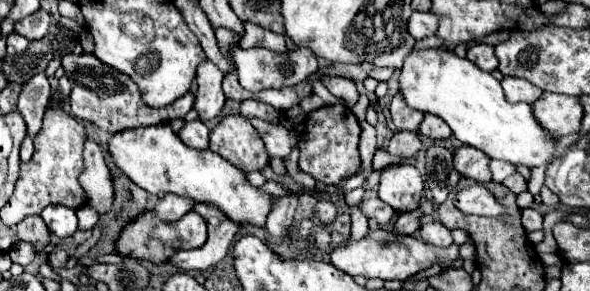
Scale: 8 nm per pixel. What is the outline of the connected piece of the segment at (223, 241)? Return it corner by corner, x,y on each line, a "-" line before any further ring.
209,207
207,227
209,239
203,247
195,251
177,251
167,263
179,271
207,271
209,267
217,265
229,251
233,237
237,233
237,225
233,225
217,207

